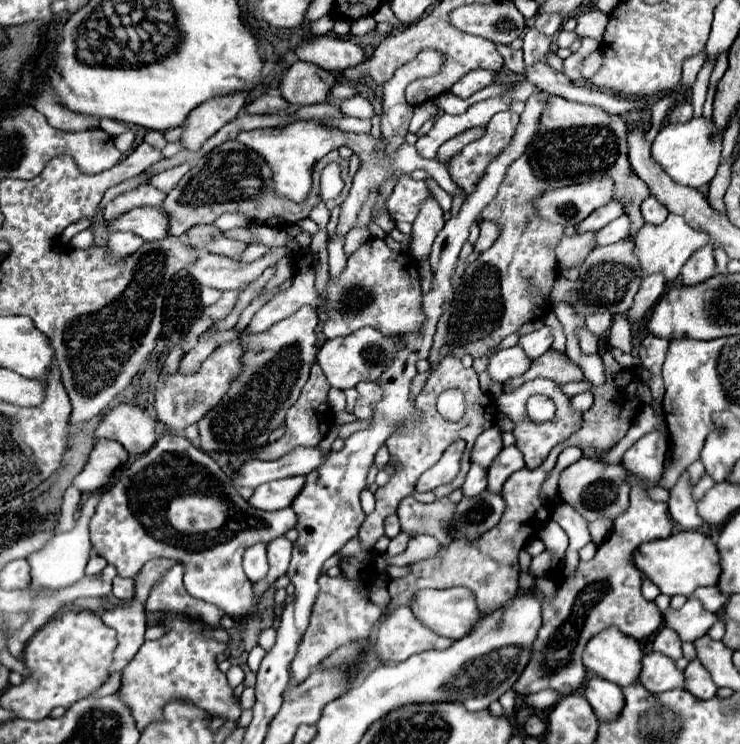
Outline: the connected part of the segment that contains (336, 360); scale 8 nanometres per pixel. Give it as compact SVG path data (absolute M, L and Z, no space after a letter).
M361 328L345 338L327 340L323 348L317 352L317 362L325 372L329 384L333 388L345 390L345 388L357 386L357 382L361 380L371 380L371 382L377 380L383 374L383 370L393 362L393 356L399 348L401 344L395 336L389 338L389 336L383 336L381 332L375 332L373 328Z

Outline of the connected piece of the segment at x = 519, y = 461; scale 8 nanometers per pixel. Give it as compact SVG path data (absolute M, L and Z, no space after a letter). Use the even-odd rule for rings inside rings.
M509 446L509 448L503 448L499 452L499 456L493 460L491 468L489 468L489 484L487 484L487 490L493 492L493 494L499 494L505 480L521 470L525 466L523 462L523 454L515 448L515 446Z

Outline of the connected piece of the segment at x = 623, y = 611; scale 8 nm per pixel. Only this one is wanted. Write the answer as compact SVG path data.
M633 488L629 508L615 520L611 534L597 548L597 554L587 562L579 560L575 574L569 580L563 580L563 576L559 574L555 576L557 590L553 600L547 600L537 590L517 590L517 596L535 594L541 600L543 608L543 624L533 642L529 664L525 666L525 672L519 676L519 680L513 684L517 694L527 696L551 688L557 690L561 696L567 696L579 690L587 676L581 660L585 644L609 626L615 626L623 634L637 640L657 632L657 628L663 624L663 614L659 612L655 602L645 600L641 594L643 574L633 564L633 552L645 542L669 538L671 532L673 520L667 512L667 504L653 502L643 488Z

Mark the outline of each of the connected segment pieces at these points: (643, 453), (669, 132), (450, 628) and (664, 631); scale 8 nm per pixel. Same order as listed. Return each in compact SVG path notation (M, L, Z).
M649 432L639 438L623 456L623 464L627 470L641 476L645 482L657 482L661 476L663 460L669 450L667 436L663 432Z
M703 116L693 118L685 124L667 124L657 134L651 146L651 158L663 168L667 176L671 176L673 182L691 188L701 188L711 182L721 160L721 138L711 138L713 130L713 122Z
M447 588L447 590L421 590L417 592L413 606L411 606L413 614L425 622L433 632L437 632L439 636L447 636L451 640L459 640L461 636L467 636L469 632L473 632L473 628L477 626L477 622L481 620L481 610L477 608L475 596L473 592L469 592L467 588Z
M667 626L659 628L655 642L653 642L653 650L667 654L673 660L679 660L683 656L681 654L681 640L679 640L677 632L673 632L673 628L667 628Z

